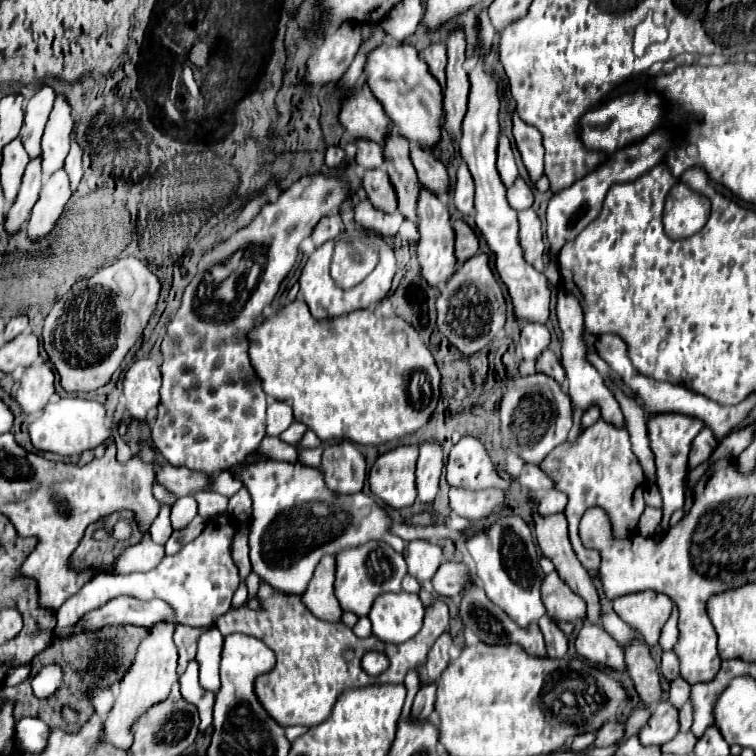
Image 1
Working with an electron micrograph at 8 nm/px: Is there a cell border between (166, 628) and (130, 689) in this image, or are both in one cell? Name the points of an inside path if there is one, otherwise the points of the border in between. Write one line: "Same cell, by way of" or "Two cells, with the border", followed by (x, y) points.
Same cell, by way of (149, 659)

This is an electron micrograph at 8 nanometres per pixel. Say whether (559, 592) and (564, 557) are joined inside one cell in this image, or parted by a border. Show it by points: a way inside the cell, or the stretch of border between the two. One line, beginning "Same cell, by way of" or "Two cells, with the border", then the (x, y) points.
Two cells, with the border (555, 570), (558, 576), (573, 590), (573, 593), (583, 598), (585, 605), (587, 605), (585, 621)

